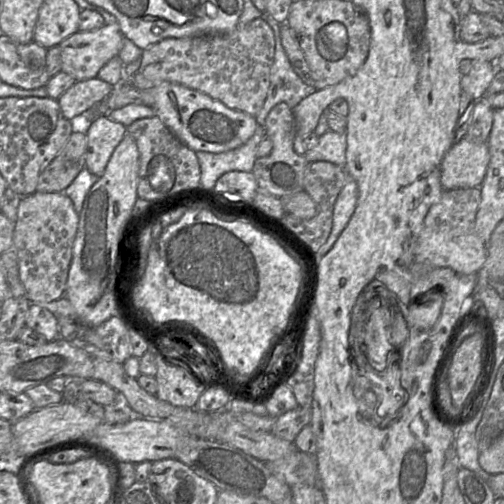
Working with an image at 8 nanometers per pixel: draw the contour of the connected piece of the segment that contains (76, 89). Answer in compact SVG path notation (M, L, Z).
M98 78L76 81L57 101L64 117L71 120L103 102L113 89L114 86Z

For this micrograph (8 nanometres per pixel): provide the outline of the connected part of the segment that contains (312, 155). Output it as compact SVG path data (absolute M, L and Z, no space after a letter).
M328 130L319 137L318 144L304 154L304 158L308 163L326 161L339 167L345 167L346 149L346 134Z

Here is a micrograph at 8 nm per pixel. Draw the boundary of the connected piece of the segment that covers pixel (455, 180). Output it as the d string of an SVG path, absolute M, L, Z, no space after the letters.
M466 138L455 142L441 162L443 190L480 187L489 159L487 142L475 143Z

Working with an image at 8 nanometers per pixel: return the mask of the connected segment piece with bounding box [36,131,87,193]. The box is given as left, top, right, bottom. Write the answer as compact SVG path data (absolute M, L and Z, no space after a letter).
M73 131L60 153L40 174L36 191L63 192L85 167L86 147L86 133Z

